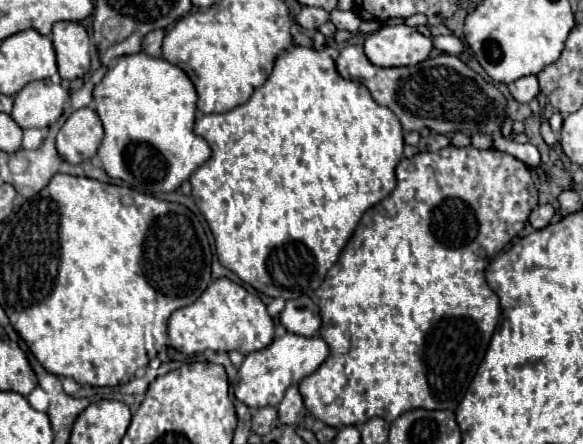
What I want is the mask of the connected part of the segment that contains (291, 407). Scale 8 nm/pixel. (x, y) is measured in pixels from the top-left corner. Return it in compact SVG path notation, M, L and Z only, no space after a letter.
M297 386L287 388L285 398L279 404L279 420L283 424L297 424L297 422L301 422L305 418L305 414L307 414L307 410L305 410L303 398L299 394L299 388Z

